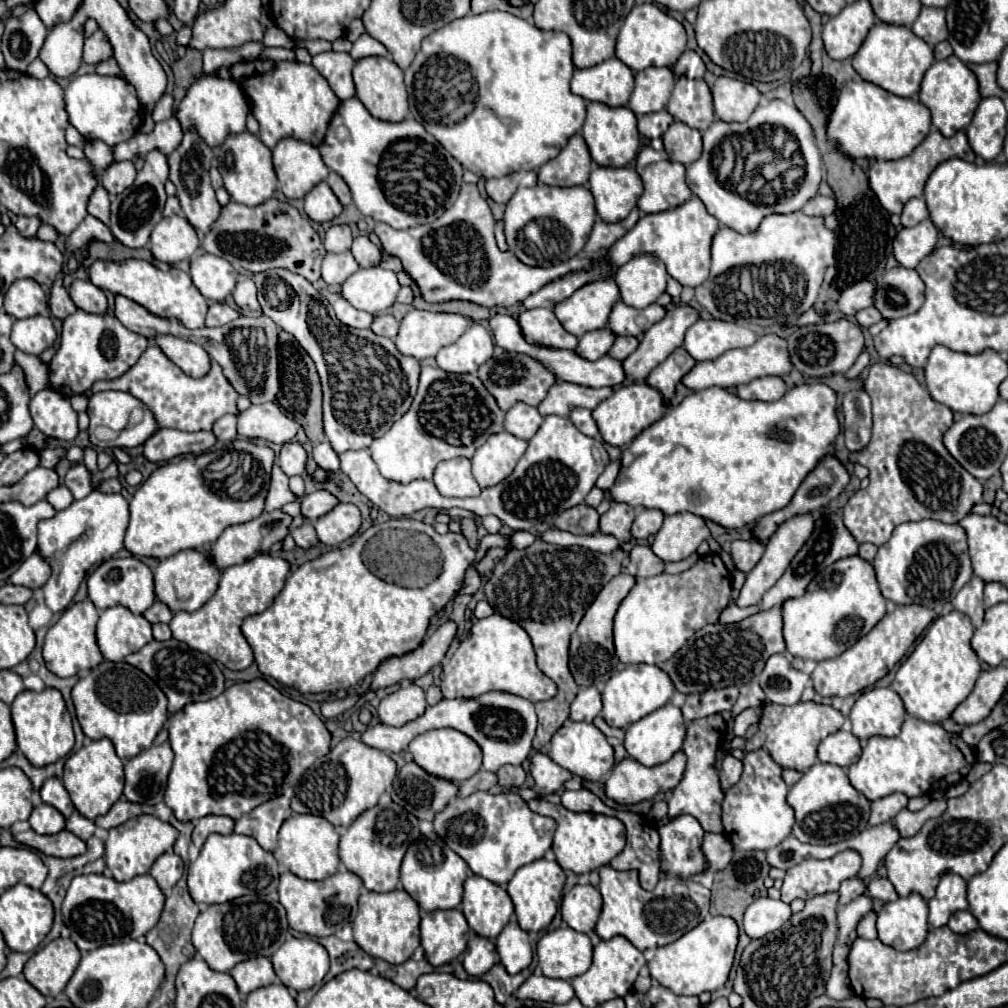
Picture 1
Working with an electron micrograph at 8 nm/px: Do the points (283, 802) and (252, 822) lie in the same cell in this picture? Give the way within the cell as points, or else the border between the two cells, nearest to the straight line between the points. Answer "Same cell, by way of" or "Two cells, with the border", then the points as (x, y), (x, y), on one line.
Same cell, by way of (256, 823)

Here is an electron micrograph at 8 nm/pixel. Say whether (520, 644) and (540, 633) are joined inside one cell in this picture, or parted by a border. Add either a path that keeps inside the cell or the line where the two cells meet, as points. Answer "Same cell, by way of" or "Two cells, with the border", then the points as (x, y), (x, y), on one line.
Two cells, with the border (494, 613), (516, 621), (525, 629), (527, 635), (531, 638), (539, 669), (557, 684), (558, 691), (555, 697), (534, 704)

